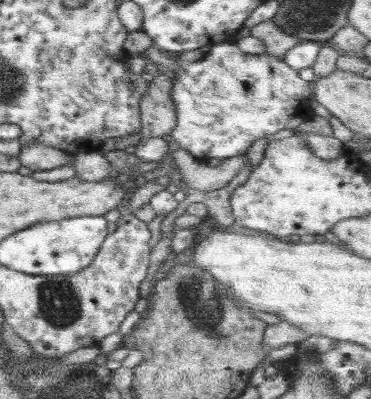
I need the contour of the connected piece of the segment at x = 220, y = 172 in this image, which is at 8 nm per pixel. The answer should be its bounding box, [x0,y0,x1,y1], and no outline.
[169,149,248,191]

